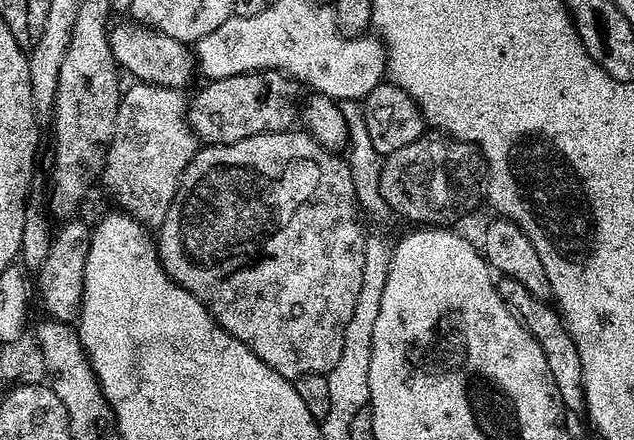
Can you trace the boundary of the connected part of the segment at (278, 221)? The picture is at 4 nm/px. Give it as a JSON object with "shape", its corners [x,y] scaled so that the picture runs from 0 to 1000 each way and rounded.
{"shape":[[[479,293],[415,298],[412,307],[388,311],[374,325],[322,330],[311,341],[284,405],[284,425],[268,466],[268,484],[262,484],[249,518],[252,600],[274,641],[287,648],[287,657],[306,666],[306,675],[325,693],[328,709],[341,723],[344,739],[350,739],[350,748],[356,748],[356,757],[375,766],[375,775],[413,811],[413,820],[420,820],[432,848],[445,848],[445,857],[462,866],[489,848],[516,852],[527,839],[527,830],[533,830],[533,811],[539,811],[539,766],[546,766],[546,739],[552,739],[565,666],[571,666],[577,523],[568,509],[568,495],[571,498],[571,482],[562,452],[555,382],[541,350],[517,341]]]}

